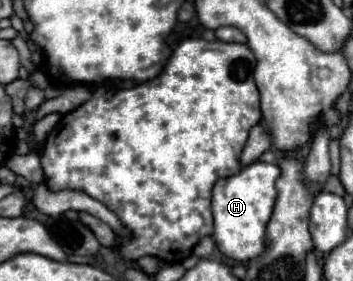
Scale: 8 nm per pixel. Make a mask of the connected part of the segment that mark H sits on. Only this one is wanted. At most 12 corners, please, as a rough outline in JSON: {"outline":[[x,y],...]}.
{"outline":[[252,163],[212,191],[214,241],[234,261],[266,249],[278,167]]}

